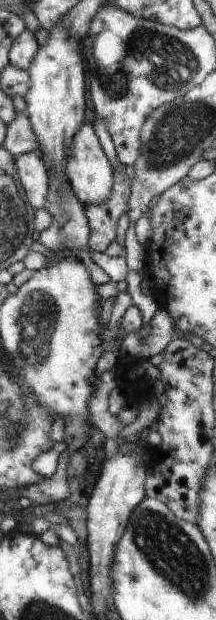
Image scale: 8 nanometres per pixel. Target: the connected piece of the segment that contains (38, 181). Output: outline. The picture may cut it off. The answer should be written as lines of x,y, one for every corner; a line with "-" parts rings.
35,152
24,153
16,158
17,172
25,188
27,199
35,209
47,204
49,189
49,170

